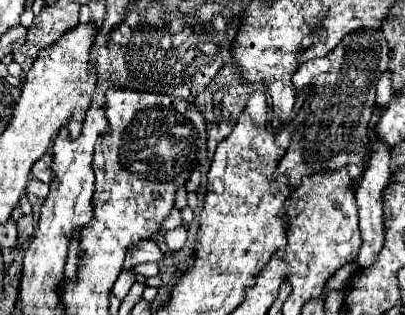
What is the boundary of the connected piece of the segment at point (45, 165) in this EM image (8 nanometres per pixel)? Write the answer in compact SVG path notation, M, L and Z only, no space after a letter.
M43 154L31 168L33 176L45 184L51 184L53 180L53 170L51 170L51 156L49 154Z

